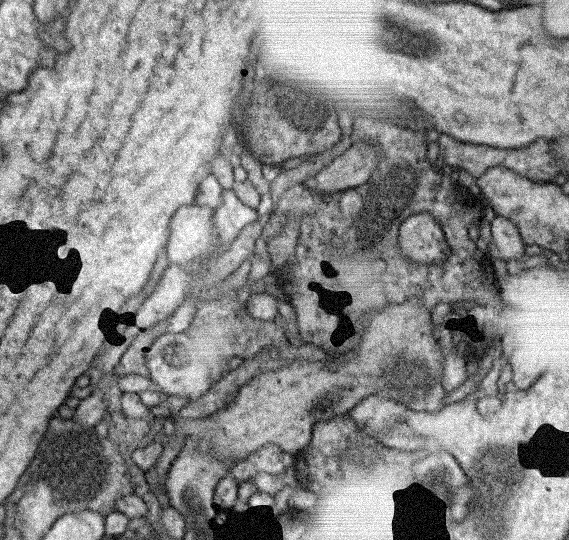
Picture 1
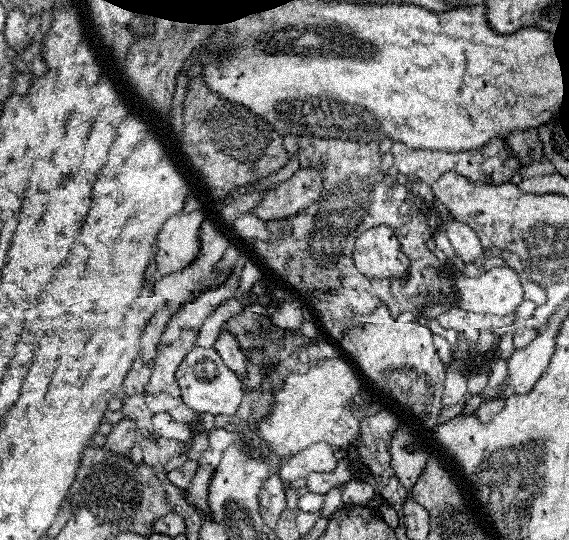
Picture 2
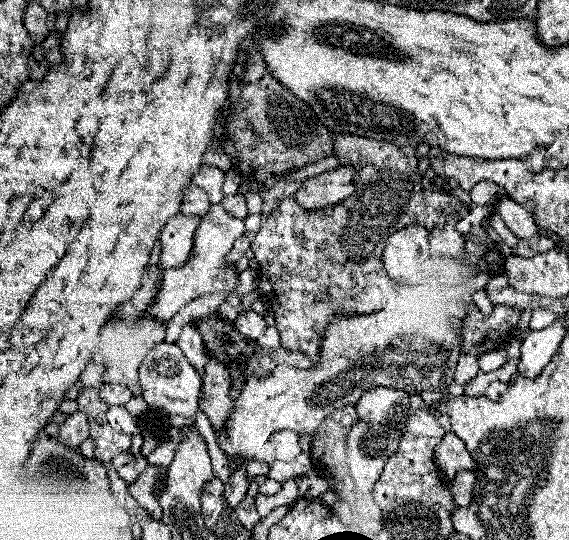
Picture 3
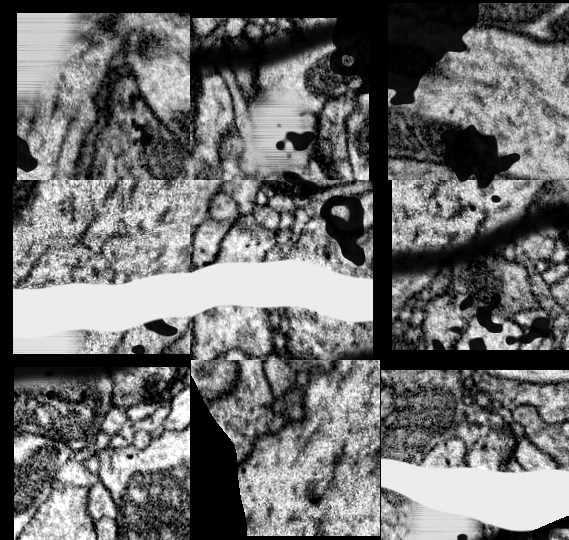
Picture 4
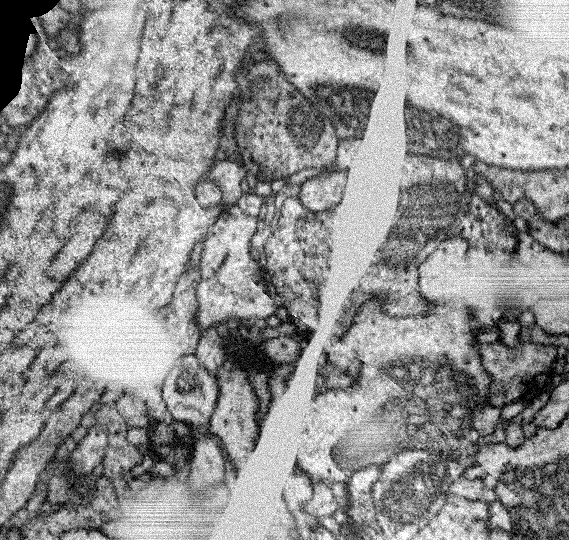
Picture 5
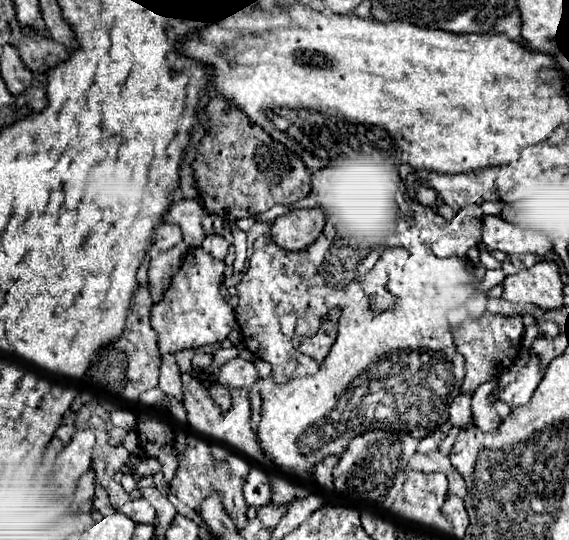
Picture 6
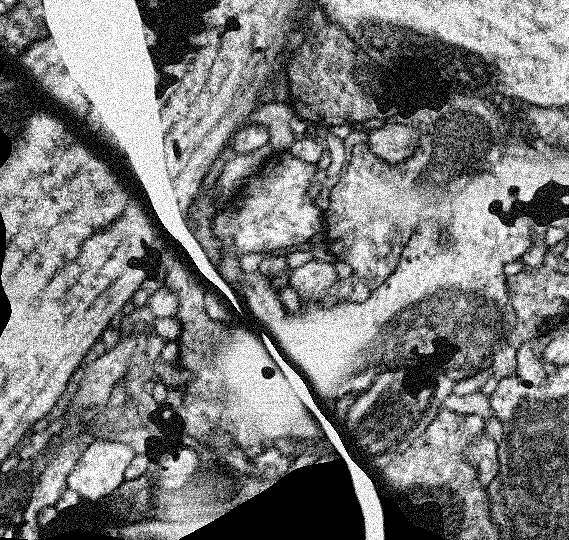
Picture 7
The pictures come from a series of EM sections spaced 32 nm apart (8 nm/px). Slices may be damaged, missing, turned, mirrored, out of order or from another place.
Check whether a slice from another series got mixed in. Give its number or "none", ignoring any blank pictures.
none

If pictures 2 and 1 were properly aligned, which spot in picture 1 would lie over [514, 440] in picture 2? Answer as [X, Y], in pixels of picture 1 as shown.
[507, 435]

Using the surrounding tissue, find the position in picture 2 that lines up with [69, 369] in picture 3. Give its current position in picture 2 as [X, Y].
[109, 380]

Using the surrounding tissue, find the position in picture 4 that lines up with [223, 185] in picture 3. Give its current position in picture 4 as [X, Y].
[256, 195]

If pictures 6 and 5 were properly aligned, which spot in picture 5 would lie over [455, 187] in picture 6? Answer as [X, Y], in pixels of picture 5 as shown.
[514, 182]

